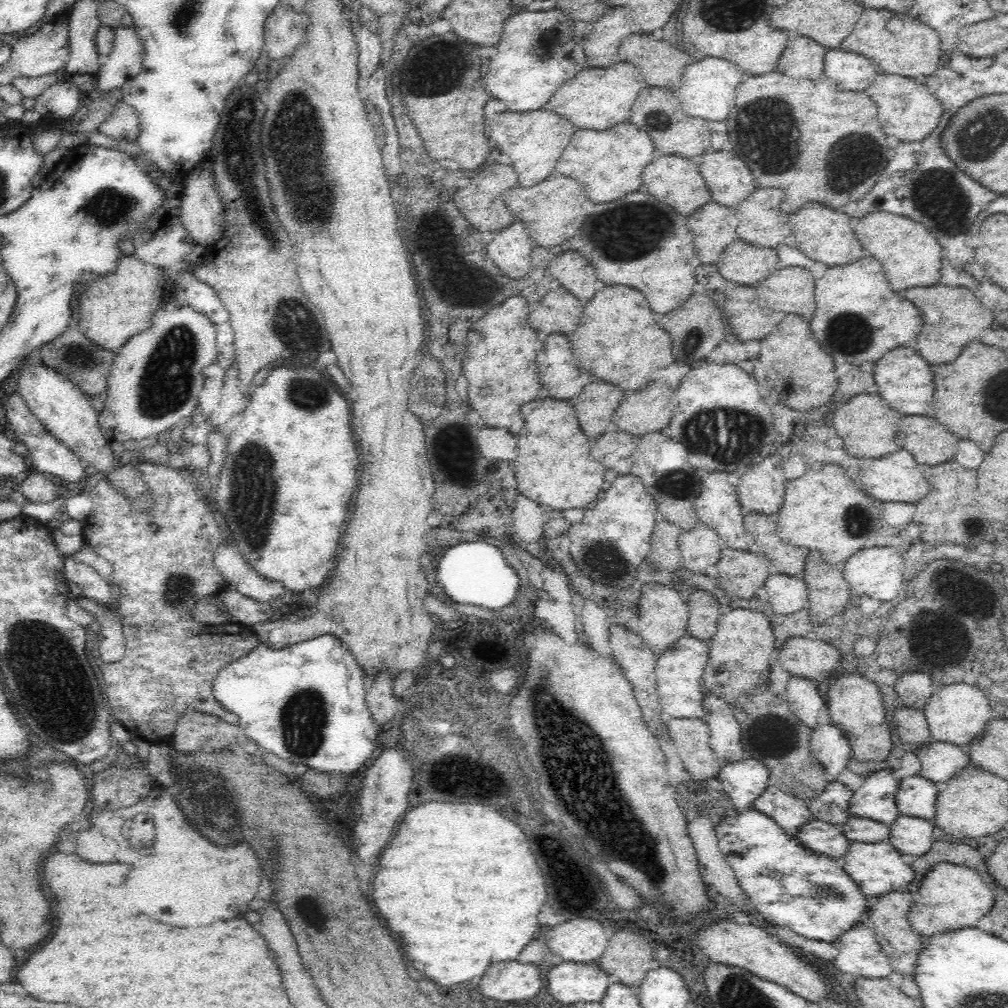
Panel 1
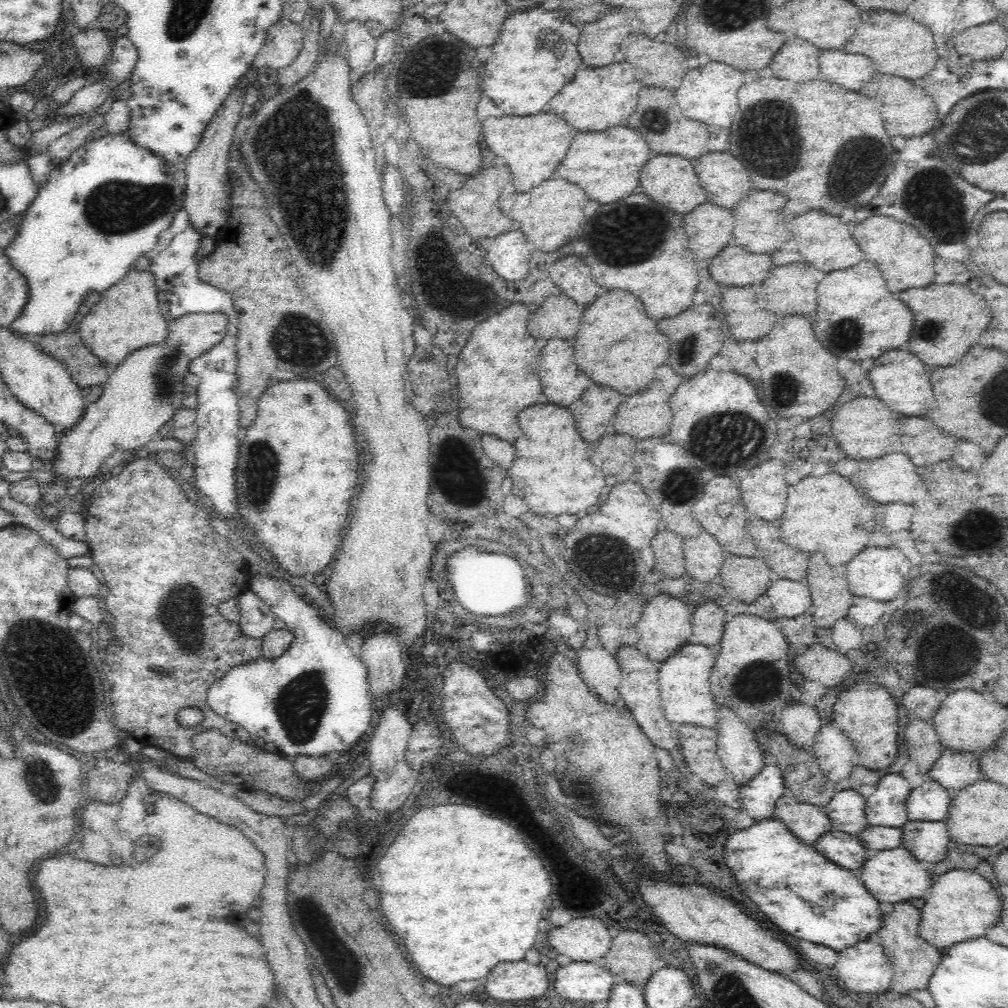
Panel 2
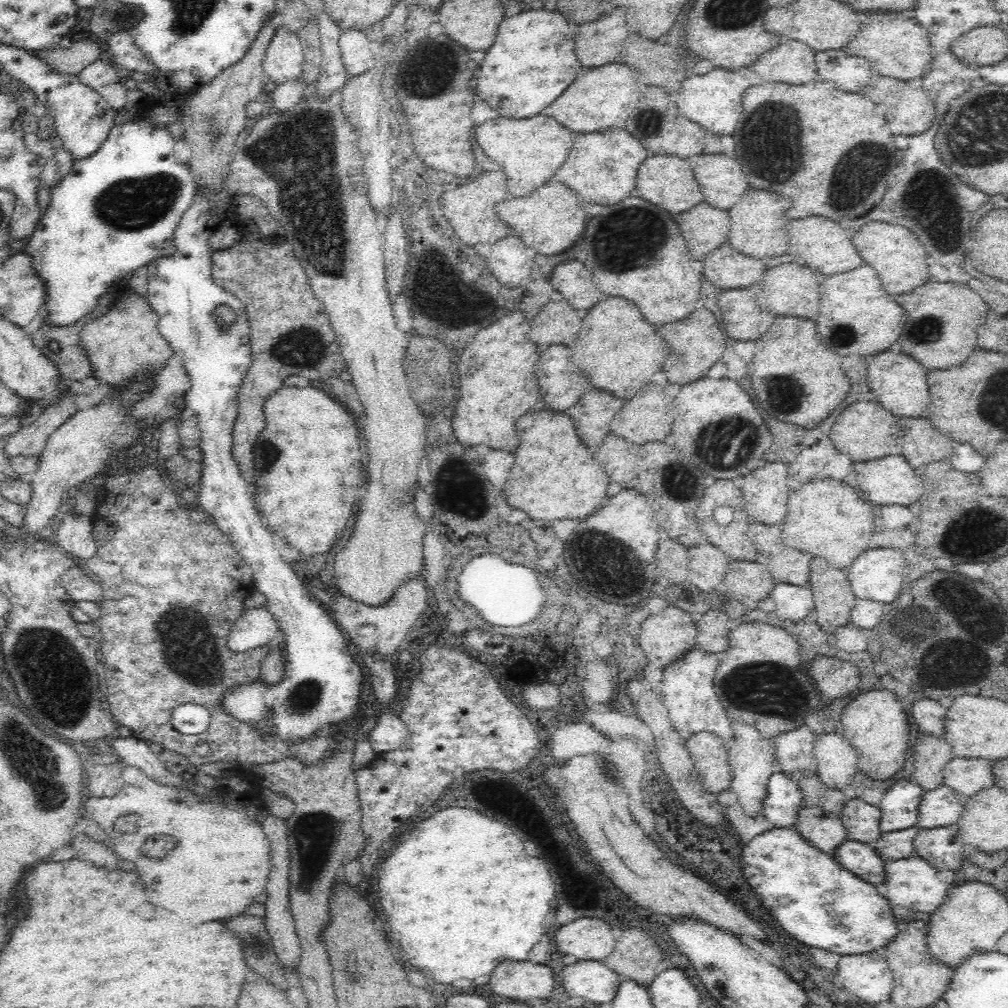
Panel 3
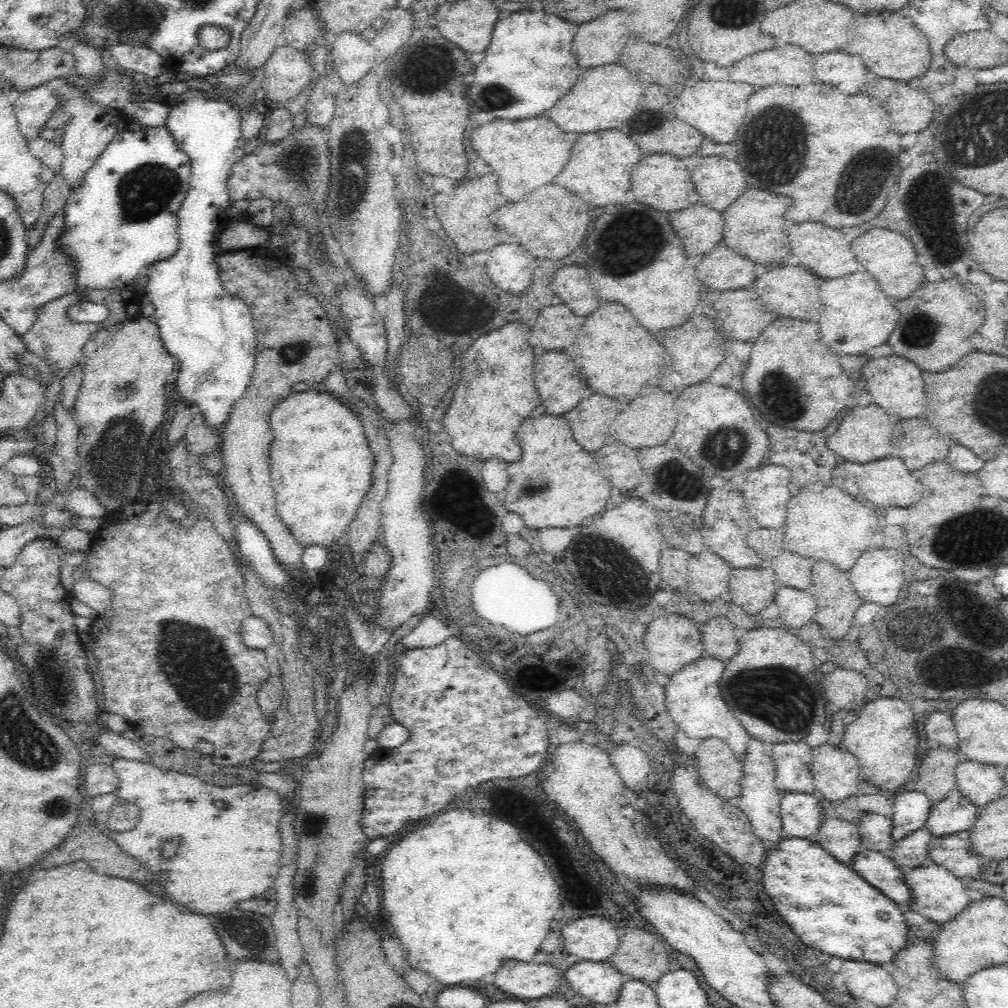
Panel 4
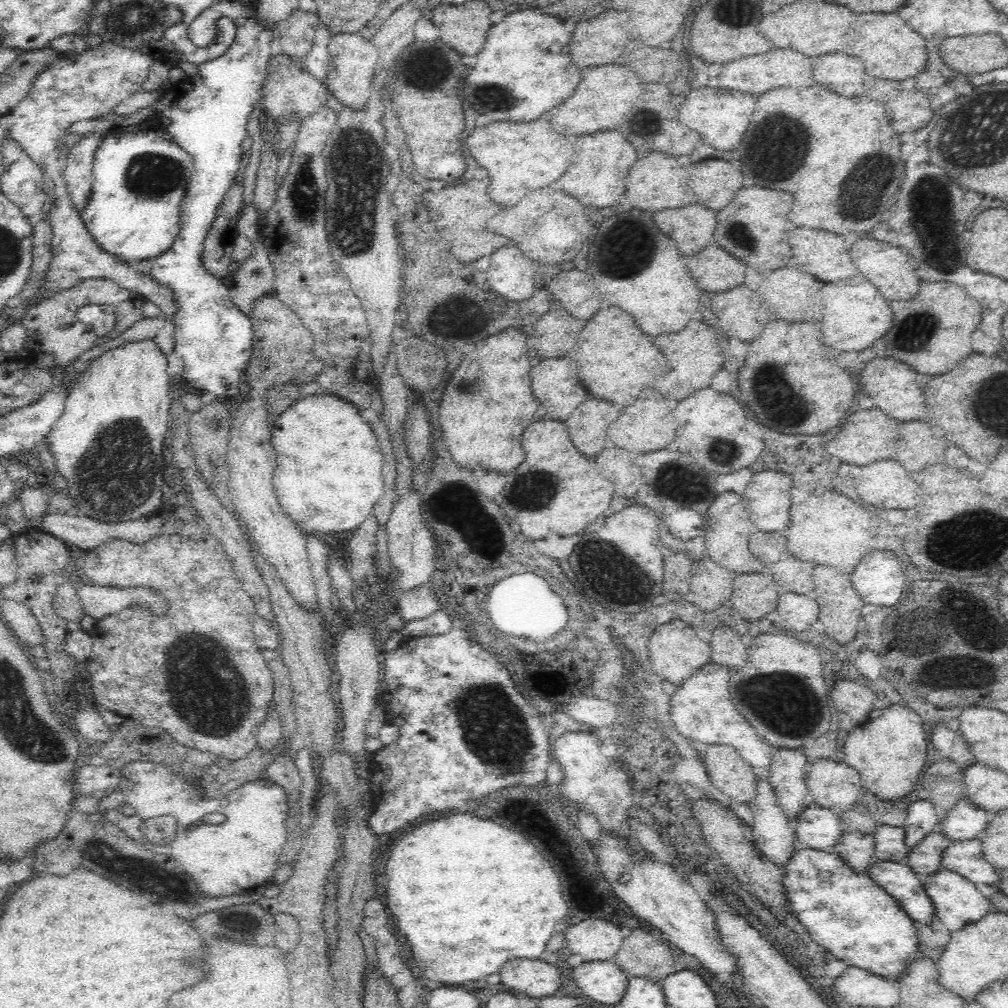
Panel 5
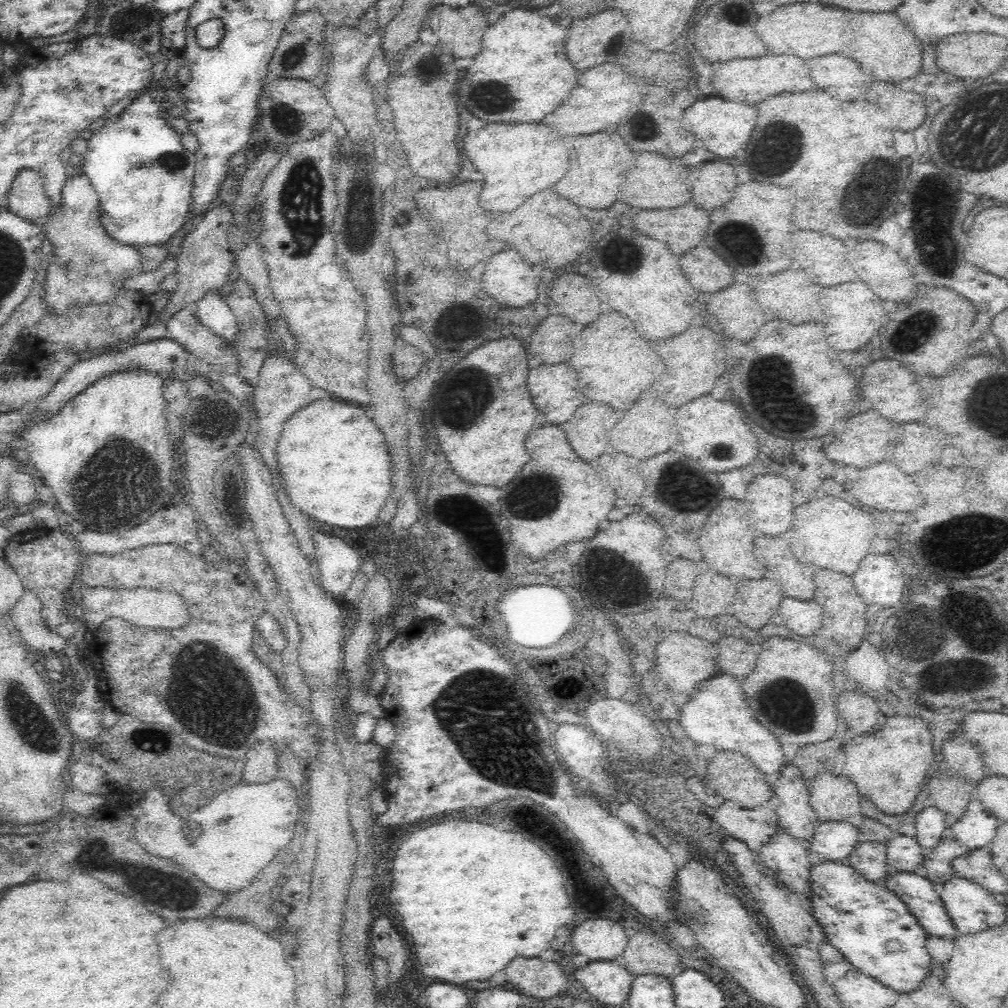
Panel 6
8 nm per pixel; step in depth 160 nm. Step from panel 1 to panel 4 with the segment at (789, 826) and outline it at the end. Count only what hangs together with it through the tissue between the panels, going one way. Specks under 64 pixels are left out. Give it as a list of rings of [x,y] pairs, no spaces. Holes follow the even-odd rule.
[[[825,818],[822,828],[817,833],[809,842],[828,851],[842,864],[851,866],[854,857],[863,850],[859,829],[850,822]]]

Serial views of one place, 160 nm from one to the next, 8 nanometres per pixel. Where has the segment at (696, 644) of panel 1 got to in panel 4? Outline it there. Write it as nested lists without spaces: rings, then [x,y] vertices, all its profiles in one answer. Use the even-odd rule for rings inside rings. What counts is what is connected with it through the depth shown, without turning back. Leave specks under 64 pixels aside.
[[[700,656],[698,660],[684,665],[682,670],[676,671],[669,678],[665,690],[665,706],[667,712],[676,723],[678,732],[688,738],[718,738],[726,741],[733,753],[738,757],[747,753],[747,746],[752,735],[749,734],[721,695],[720,679],[722,678],[726,662],[712,657]]]

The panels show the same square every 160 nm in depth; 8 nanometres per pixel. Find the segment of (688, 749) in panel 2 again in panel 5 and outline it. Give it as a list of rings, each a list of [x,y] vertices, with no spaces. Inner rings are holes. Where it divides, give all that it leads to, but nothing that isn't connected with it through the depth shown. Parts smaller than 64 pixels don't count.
[[[708,745],[708,748],[700,754],[706,767],[711,786],[718,788],[720,792],[729,796],[738,804],[749,804],[755,798],[758,777],[752,773],[751,767],[740,753],[730,745]]]

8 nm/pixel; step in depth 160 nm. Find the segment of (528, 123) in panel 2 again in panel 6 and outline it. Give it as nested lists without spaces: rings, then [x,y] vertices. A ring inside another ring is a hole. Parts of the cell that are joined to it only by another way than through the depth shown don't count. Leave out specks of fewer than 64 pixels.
[[[488,124],[466,136],[464,150],[474,168],[484,174],[484,188],[478,200],[478,206],[484,210],[516,210],[528,196],[556,184],[570,166],[566,142],[544,124]]]

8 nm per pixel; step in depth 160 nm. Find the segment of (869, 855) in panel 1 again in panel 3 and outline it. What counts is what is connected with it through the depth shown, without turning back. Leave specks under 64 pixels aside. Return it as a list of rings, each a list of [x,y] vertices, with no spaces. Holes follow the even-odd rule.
[[[918,856],[885,863],[886,882],[881,890],[882,895],[894,906],[902,906],[914,912],[926,912],[926,914],[931,915],[945,901],[955,885],[940,880],[939,871],[927,860]]]

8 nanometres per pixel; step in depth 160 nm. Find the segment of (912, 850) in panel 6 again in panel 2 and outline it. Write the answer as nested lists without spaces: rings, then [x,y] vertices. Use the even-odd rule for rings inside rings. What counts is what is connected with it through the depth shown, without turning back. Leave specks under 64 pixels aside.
[[[851,789],[835,792],[824,808],[834,829],[858,836],[870,828],[866,819],[866,798]]]

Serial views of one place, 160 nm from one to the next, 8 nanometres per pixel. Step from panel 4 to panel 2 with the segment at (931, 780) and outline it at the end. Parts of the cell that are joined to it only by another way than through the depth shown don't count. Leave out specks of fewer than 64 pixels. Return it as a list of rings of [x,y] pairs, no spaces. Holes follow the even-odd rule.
[[[912,717],[905,732],[904,747],[909,752],[909,758],[916,763],[918,773],[929,779],[929,770],[944,752],[933,723]]]

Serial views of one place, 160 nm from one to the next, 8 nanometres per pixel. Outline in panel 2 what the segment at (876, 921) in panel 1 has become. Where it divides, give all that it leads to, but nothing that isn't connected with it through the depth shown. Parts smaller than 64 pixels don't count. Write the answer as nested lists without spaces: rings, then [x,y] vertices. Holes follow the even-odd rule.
[[[910,902],[896,903],[891,913],[884,914],[882,928],[877,932],[894,970],[890,990],[900,995],[908,995],[914,990],[928,990],[930,977],[942,962],[942,953],[919,936],[920,921],[921,912]]]

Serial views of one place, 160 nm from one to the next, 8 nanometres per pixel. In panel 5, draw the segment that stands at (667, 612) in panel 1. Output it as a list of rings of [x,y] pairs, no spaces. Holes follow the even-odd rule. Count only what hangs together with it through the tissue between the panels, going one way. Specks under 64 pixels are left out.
[[[684,622],[662,623],[662,626],[656,627],[650,640],[650,658],[652,658],[651,668],[658,670],[658,674],[663,680],[680,686],[695,670],[710,664],[711,647],[702,642],[701,638],[694,636],[692,628],[688,628]]]

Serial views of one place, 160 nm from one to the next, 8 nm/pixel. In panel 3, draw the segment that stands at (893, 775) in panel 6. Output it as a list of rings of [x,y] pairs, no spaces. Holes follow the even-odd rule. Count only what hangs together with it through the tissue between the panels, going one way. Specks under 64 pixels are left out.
[[[879,689],[856,694],[855,699],[842,711],[841,722],[844,737],[849,740],[850,746],[853,746],[857,752],[858,772],[870,780],[885,781],[891,779],[904,766],[908,757],[909,729],[906,711],[896,694]]]

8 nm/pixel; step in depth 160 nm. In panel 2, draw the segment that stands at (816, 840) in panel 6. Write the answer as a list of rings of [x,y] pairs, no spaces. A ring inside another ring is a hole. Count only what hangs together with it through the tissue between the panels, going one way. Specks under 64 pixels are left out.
[[[766,765],[745,787],[737,788],[742,807],[757,822],[776,819],[778,799],[786,794],[783,772]]]

